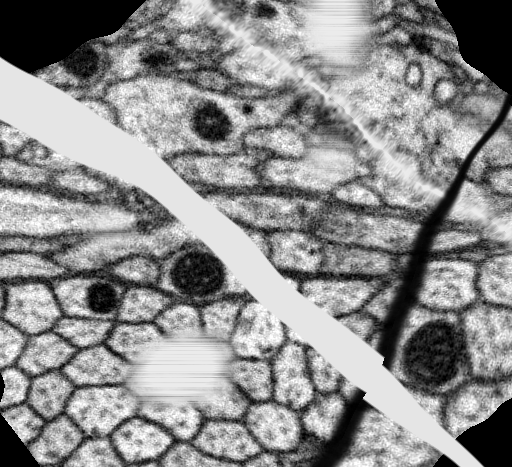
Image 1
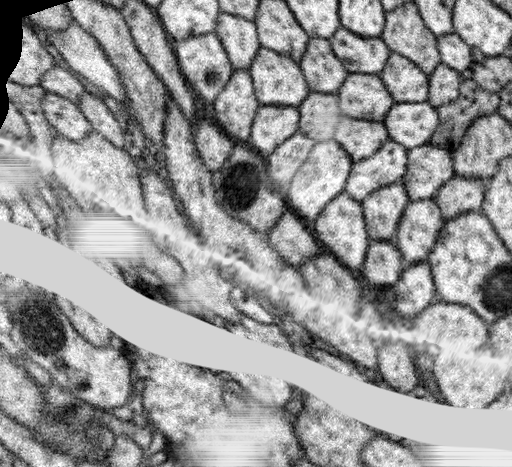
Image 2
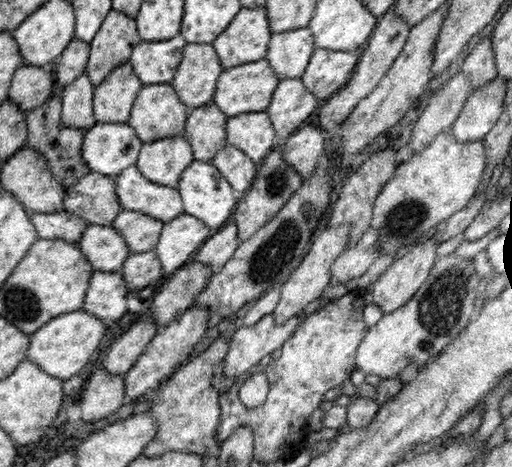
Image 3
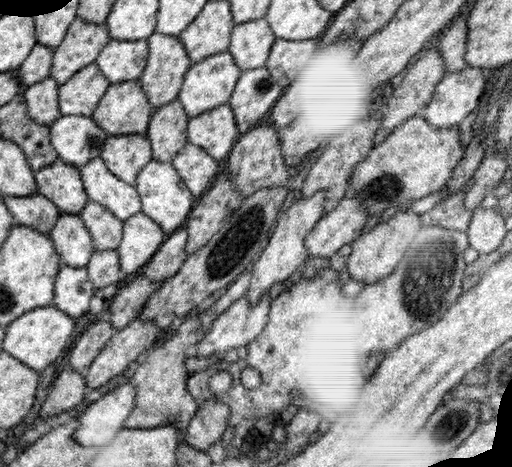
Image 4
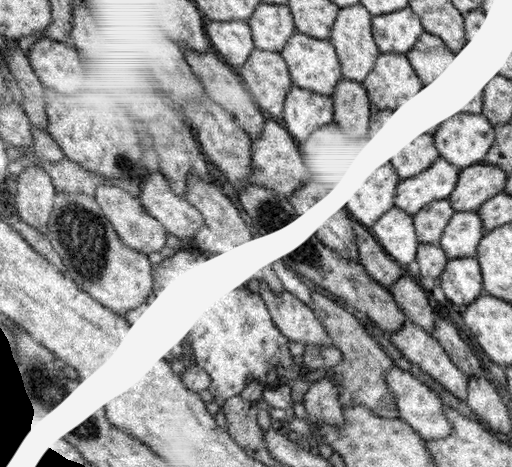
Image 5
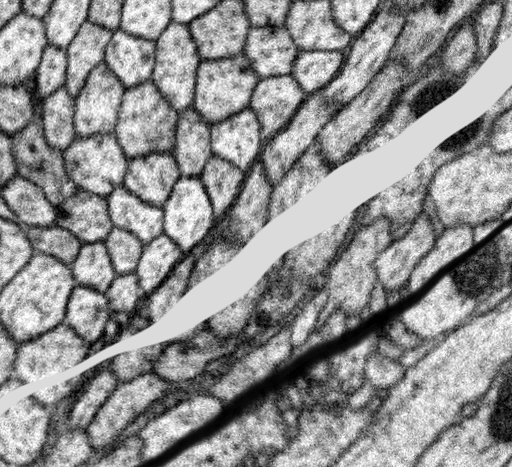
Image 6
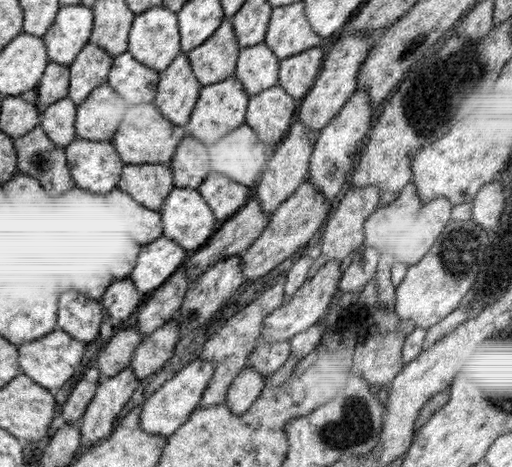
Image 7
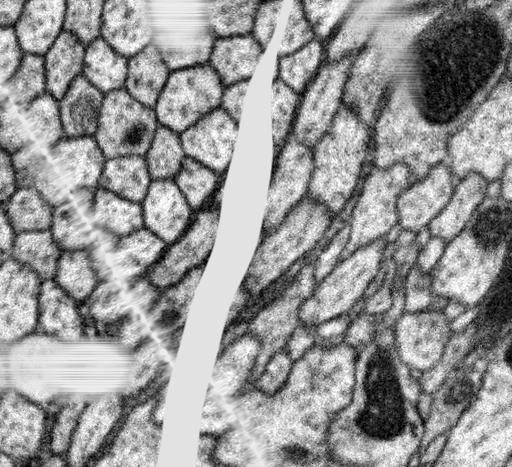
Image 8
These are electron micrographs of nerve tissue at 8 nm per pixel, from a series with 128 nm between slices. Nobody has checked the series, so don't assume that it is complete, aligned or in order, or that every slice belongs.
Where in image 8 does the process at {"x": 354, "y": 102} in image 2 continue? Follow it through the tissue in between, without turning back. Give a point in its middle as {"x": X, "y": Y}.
{"x": 125, "y": 128}

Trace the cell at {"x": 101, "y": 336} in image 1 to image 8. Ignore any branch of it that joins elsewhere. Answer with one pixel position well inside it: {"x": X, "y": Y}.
{"x": 238, "y": 58}

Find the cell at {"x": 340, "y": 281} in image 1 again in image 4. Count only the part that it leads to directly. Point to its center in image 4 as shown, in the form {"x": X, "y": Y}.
{"x": 142, "y": 237}

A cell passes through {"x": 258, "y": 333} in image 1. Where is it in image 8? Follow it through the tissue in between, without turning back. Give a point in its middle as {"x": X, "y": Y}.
{"x": 166, "y": 212}

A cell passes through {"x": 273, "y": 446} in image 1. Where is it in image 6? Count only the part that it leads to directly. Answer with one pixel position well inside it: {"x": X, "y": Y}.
{"x": 97, "y": 165}

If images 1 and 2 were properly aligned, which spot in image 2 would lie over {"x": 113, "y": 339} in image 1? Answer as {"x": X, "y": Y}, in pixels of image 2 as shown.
{"x": 253, "y": 54}

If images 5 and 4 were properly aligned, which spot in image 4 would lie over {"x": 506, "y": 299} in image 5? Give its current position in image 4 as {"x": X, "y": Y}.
{"x": 23, "y": 313}

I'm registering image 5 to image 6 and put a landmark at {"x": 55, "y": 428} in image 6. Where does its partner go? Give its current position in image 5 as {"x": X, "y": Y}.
{"x": 507, "y": 392}

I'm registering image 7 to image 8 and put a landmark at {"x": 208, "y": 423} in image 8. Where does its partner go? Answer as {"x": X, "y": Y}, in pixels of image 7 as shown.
{"x": 169, "y": 413}

